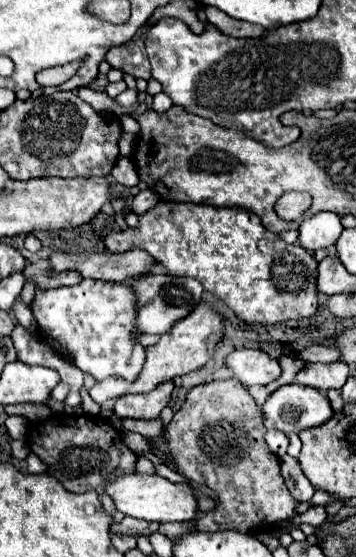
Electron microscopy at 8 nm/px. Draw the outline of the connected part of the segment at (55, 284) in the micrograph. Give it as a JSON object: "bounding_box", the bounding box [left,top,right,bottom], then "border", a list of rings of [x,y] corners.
{"bounding_box":[24,260,82,290],"border":[[[38,260],[34,264],[28,264],[24,268],[24,278],[32,280],[36,288],[48,290],[48,288],[60,288],[60,286],[74,286],[82,282],[80,274],[74,272],[52,272],[48,266],[48,260]]]}

